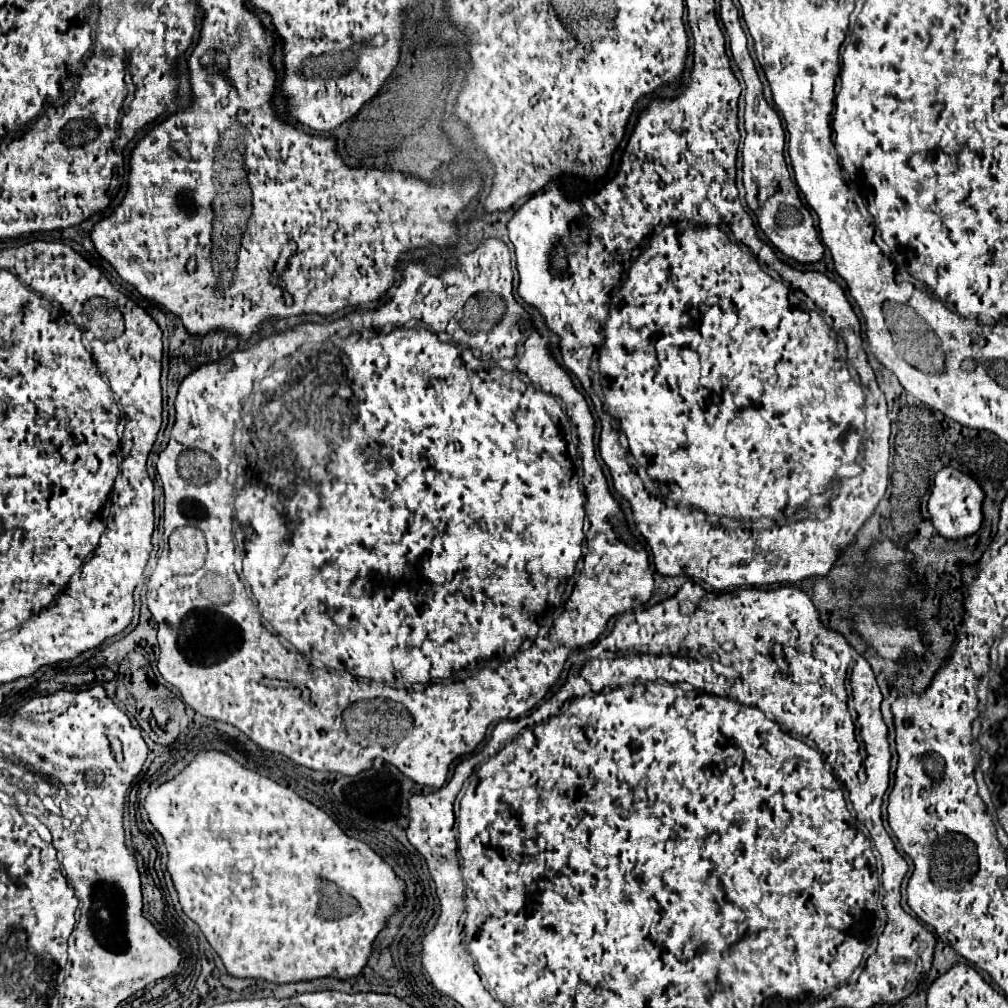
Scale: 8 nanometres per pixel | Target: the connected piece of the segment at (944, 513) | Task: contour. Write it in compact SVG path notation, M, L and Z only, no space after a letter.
M951 466L943 468L935 476L931 498L929 498L929 514L933 526L945 538L963 538L977 532L983 522L983 500L985 500L985 492L975 478L961 474Z

